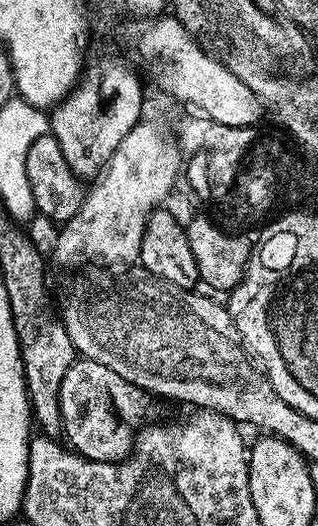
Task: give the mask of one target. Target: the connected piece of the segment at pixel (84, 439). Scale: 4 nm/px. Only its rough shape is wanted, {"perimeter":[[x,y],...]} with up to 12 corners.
{"perimeter":[[76,358],[62,434],[85,459],[123,461],[149,396]]}

